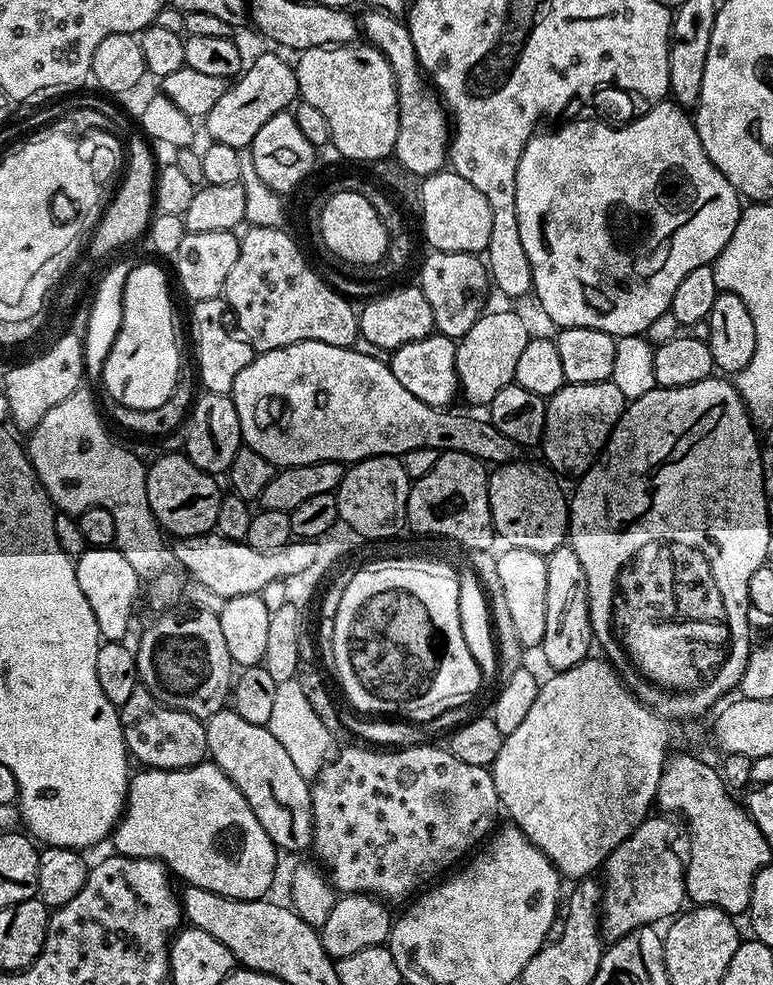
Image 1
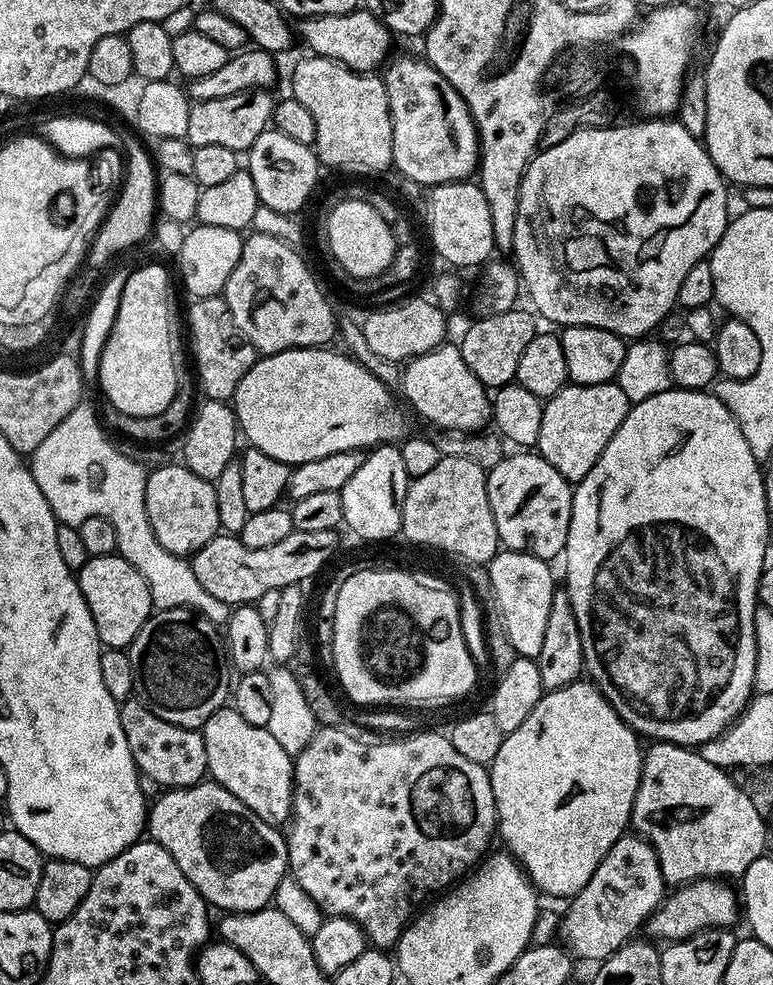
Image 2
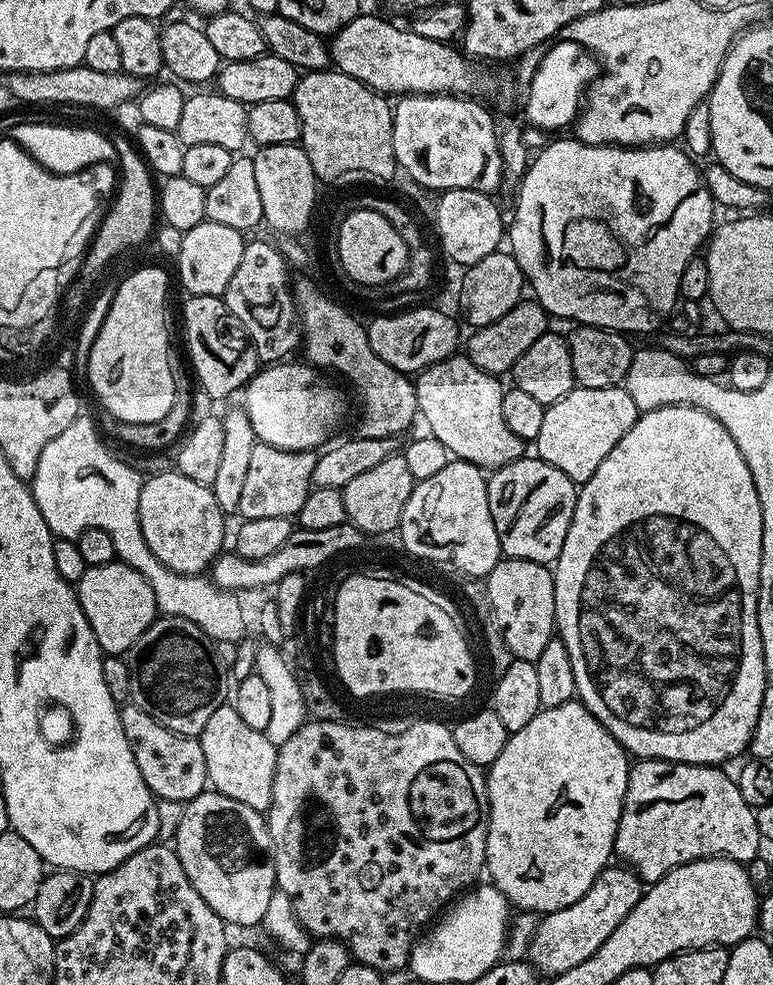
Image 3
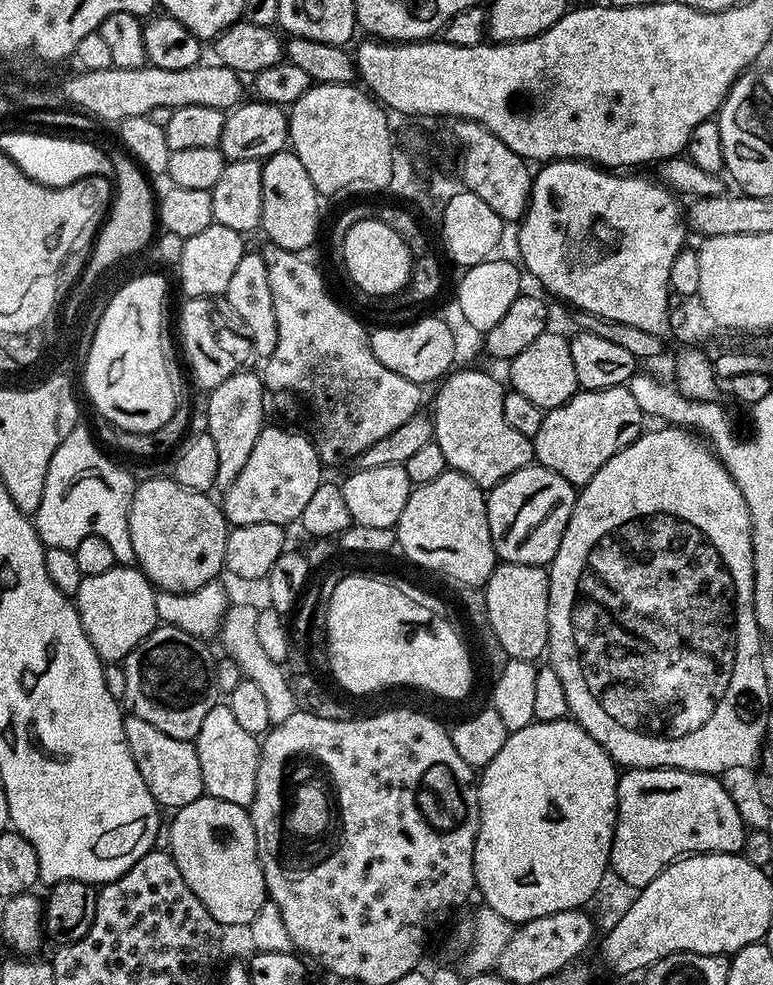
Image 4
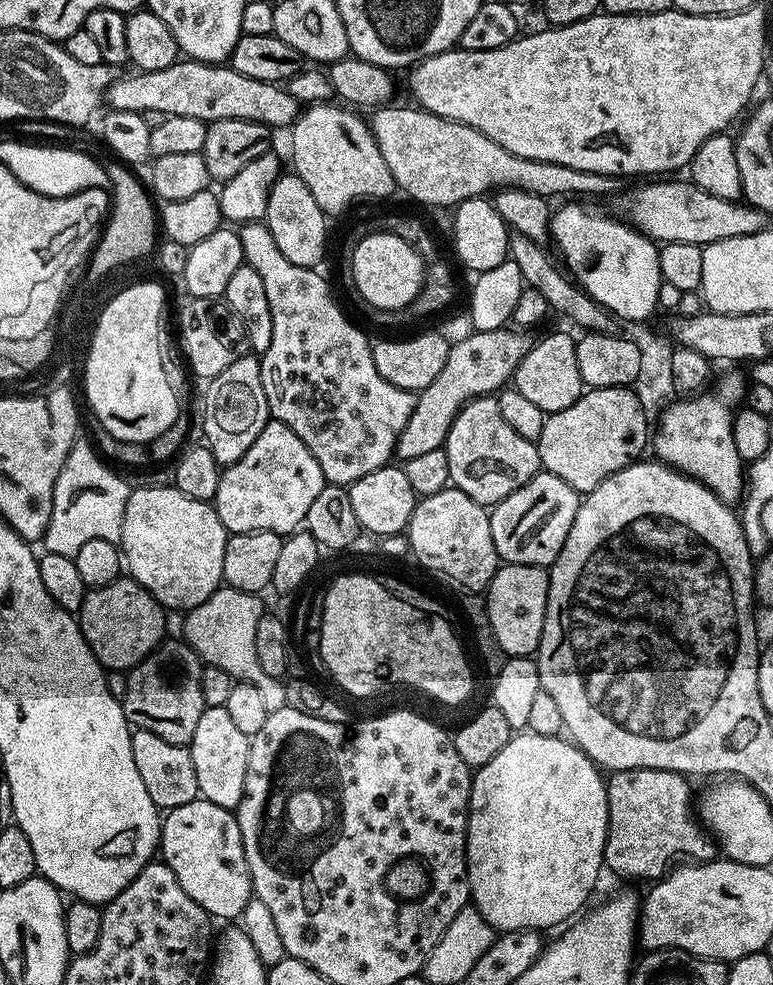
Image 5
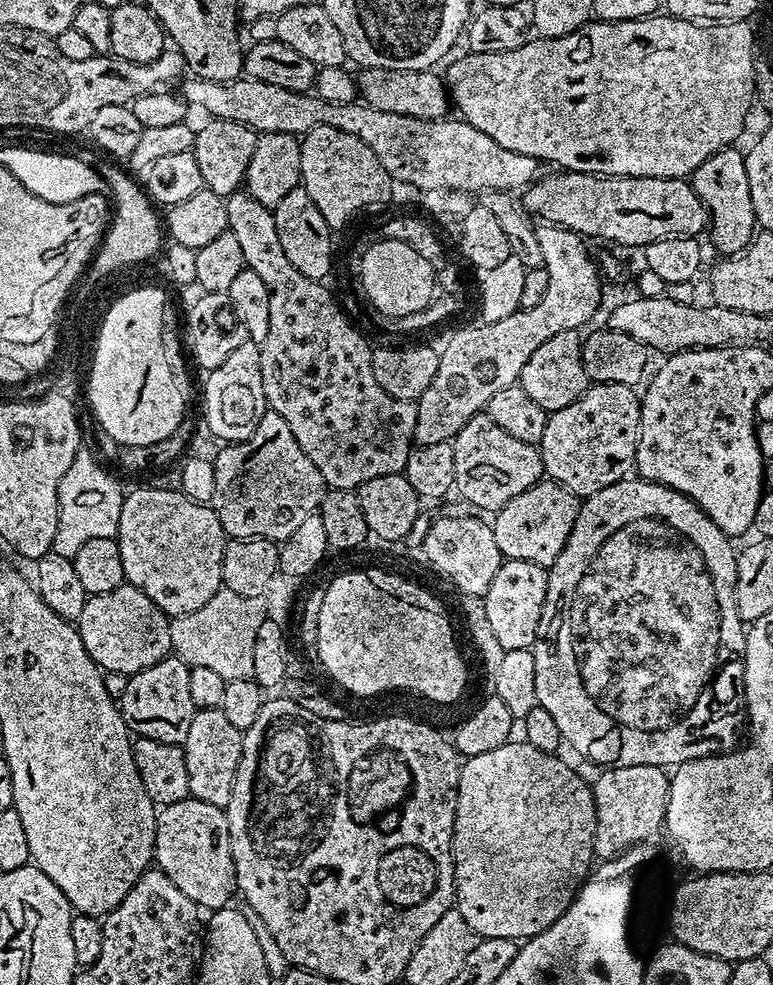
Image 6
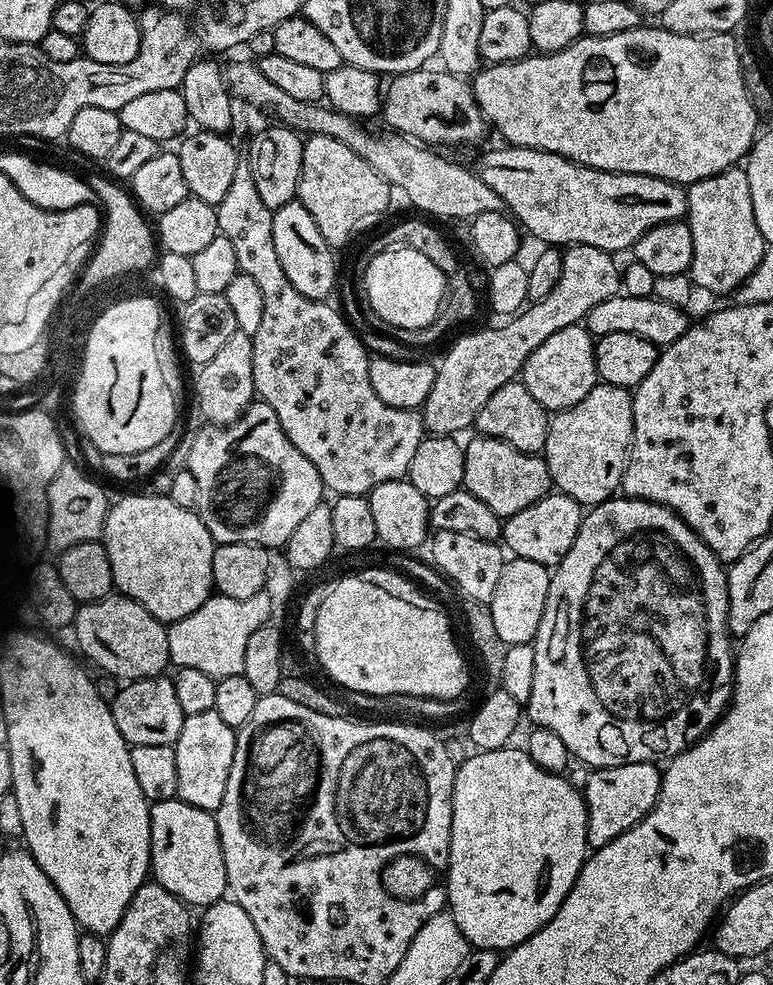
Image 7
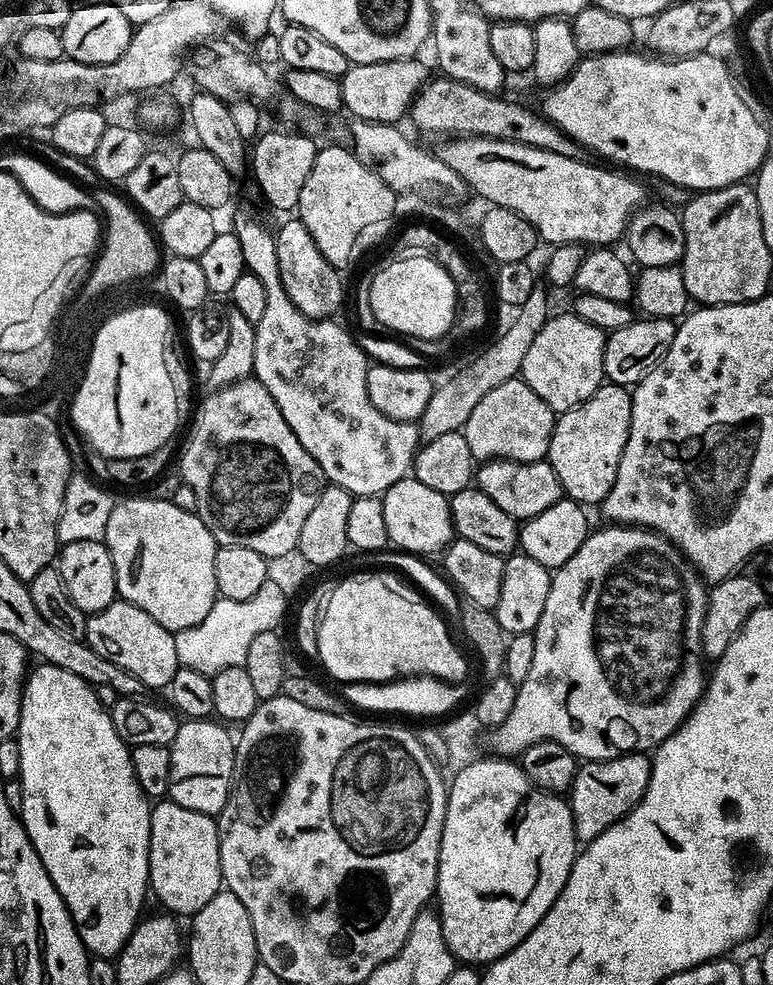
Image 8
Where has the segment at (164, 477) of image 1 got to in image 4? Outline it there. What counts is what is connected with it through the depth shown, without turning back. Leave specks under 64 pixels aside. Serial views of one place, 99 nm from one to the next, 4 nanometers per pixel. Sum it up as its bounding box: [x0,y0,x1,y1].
[130,478,229,592]

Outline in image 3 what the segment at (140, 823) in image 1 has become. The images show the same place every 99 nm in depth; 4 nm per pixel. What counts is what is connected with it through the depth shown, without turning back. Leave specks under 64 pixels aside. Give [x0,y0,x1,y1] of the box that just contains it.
[174,790,278,928]

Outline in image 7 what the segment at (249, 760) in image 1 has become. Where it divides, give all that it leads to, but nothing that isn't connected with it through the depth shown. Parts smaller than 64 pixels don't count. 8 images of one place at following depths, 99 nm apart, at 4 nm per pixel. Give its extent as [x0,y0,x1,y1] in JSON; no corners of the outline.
[174,710,237,814]

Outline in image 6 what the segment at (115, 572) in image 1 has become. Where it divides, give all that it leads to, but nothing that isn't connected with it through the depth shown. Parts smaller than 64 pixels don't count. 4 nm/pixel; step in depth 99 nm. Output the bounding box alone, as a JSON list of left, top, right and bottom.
[78,583,172,677]

